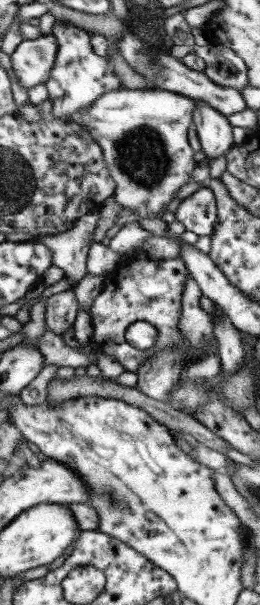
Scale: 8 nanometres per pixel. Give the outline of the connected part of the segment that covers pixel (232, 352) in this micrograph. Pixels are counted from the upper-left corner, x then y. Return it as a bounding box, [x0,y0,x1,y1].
[213,308,244,376]

